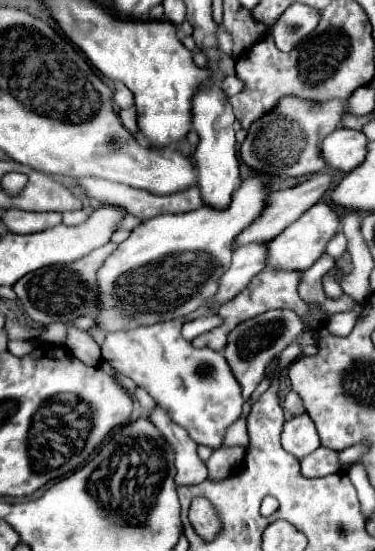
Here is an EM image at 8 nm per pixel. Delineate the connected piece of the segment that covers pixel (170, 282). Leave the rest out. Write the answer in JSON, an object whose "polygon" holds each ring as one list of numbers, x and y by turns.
{"polygon":[[248,178,240,184,236,194,232,196,232,204,228,206,228,210,214,210,202,206,200,210,184,214,162,214,136,226,130,232,130,236,118,244,118,248,96,272,96,288,100,298,100,310,94,316,96,328,102,332,116,332,152,326,156,322,166,320,184,320,188,314,204,306,204,302,214,296,220,274,224,274,226,268,230,266,234,238,250,222,254,222,254,218,260,216,264,202,266,202,264,184,258,178]]}

